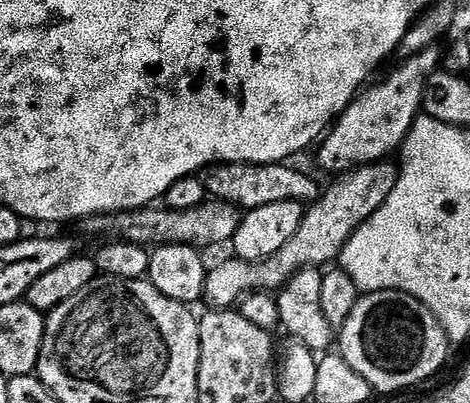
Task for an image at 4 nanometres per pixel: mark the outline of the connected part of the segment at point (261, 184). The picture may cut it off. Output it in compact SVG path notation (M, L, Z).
M216 162L209 167L211 199L231 203L239 208L253 208L264 204L276 204L280 200L292 200L303 204L313 204L320 197L317 186L306 174L293 170L290 164L269 162L252 164L251 162Z

